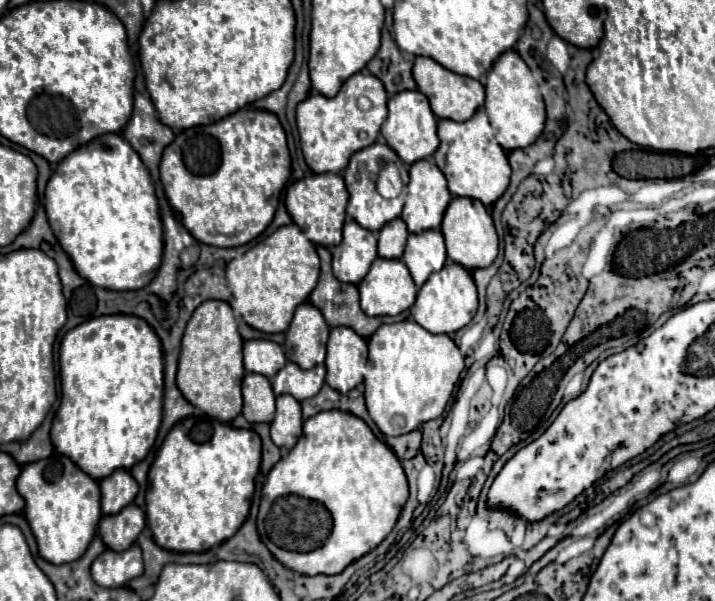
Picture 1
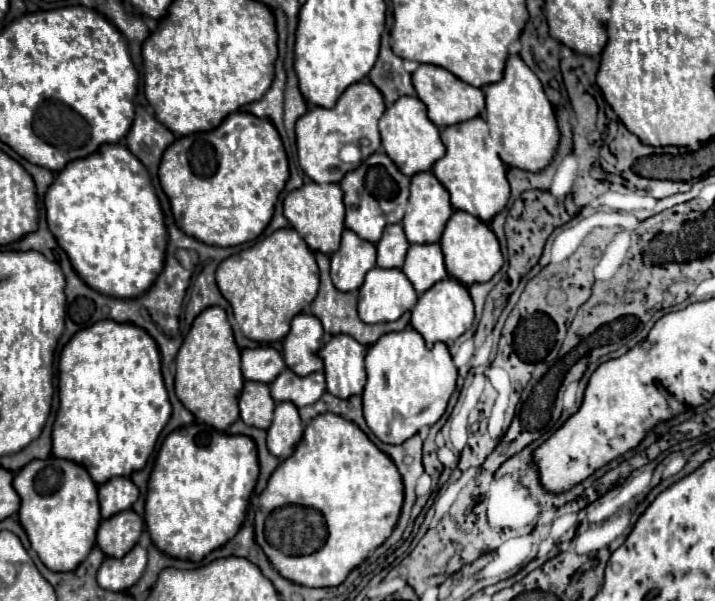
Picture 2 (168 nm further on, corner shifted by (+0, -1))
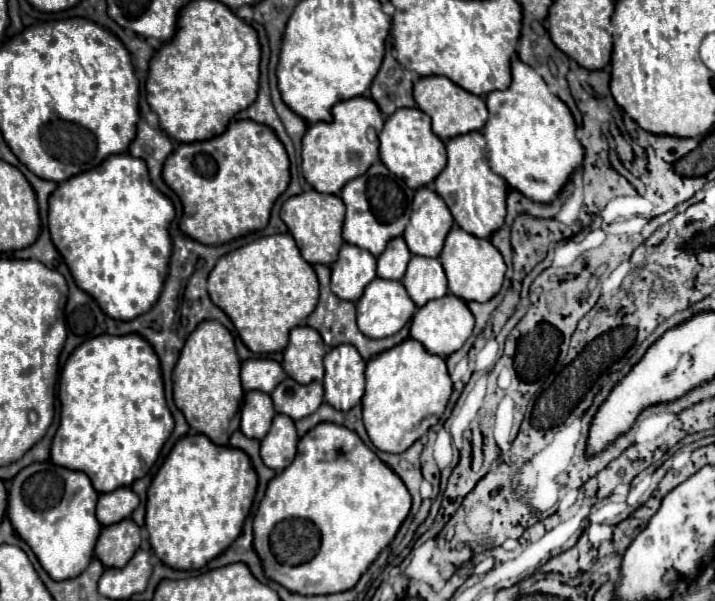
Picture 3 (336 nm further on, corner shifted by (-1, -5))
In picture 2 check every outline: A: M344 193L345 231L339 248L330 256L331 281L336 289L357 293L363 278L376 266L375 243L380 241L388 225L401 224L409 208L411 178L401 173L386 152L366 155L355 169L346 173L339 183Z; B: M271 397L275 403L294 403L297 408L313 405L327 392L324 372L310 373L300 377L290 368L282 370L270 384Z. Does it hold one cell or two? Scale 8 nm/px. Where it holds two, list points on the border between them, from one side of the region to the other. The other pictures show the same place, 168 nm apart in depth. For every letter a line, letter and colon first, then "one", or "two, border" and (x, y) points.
A: two, border (345, 229), (353, 230), (359, 236), (374, 244)
B: one

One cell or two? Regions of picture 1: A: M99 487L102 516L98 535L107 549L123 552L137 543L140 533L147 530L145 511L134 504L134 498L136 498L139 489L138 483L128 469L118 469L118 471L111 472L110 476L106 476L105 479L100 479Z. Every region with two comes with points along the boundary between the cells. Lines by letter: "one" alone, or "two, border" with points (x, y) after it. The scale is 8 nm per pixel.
A: two, border (133, 503), (128, 503), (112, 514), (102, 515)

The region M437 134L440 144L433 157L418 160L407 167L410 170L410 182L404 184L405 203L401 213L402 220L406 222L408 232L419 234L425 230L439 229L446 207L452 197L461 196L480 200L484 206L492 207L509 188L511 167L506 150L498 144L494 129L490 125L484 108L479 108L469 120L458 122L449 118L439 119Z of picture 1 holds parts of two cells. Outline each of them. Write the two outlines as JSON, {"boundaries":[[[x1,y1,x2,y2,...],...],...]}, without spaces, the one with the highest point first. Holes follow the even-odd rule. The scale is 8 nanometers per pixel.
{"boundaries":[[[484,108,476,110,476,113,472,115,469,120,464,122,450,120,449,118,439,119,437,134,440,144,432,158,445,176,450,194,452,194,453,197,461,196,480,200,484,206,492,207,509,188,511,167,508,154,506,154,506,150,498,144,494,135,494,129,492,129,490,125]],[[431,157,414,162,407,170,410,170,410,182,406,180,404,184,405,203,401,217,406,222,408,232,419,234,425,230,439,229,446,207,453,197,442,170]]]}

